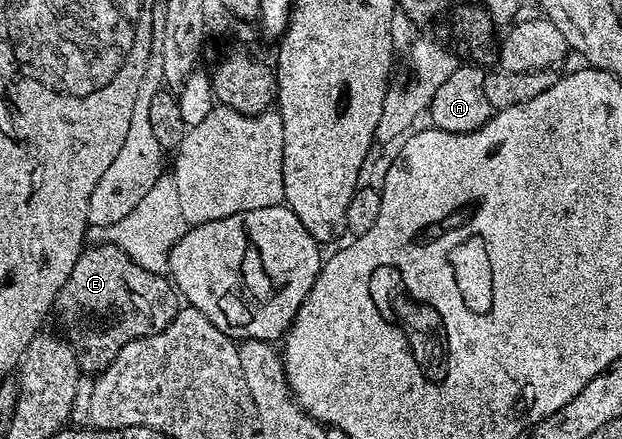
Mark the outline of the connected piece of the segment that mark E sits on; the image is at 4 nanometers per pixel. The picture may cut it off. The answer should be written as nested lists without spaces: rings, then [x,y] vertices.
[[[90,245],[81,251],[79,260],[75,260],[75,268],[71,268],[71,276],[67,276],[55,303],[55,318],[57,314],[57,322],[62,326],[60,329],[77,353],[77,362],[82,371],[86,375],[91,374],[90,376],[97,376],[107,369],[119,350],[129,341],[151,336],[167,328],[179,309],[179,295],[165,274],[156,274],[143,268],[134,258],[128,258],[118,246],[104,245]]]

